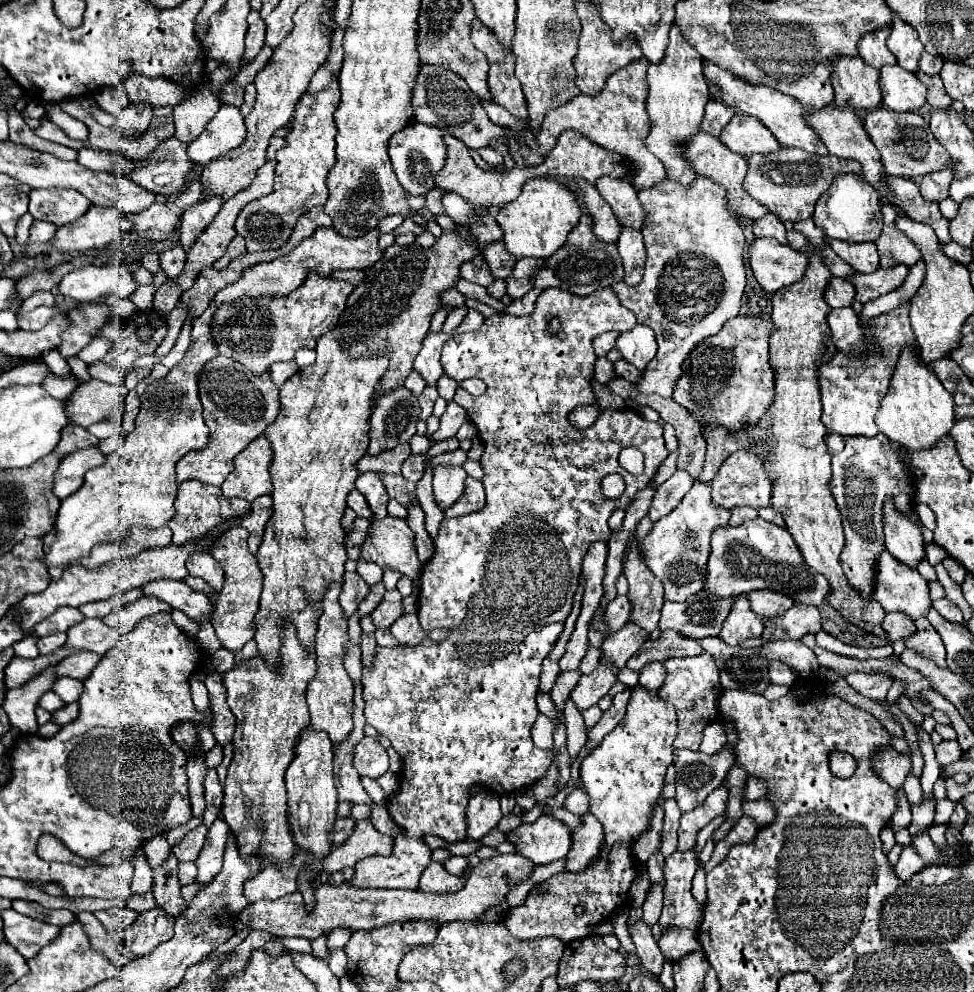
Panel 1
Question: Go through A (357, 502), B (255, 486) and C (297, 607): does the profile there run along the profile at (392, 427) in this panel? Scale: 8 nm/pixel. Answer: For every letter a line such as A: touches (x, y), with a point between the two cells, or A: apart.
A: apart
B: apart
C: touches (368, 427)

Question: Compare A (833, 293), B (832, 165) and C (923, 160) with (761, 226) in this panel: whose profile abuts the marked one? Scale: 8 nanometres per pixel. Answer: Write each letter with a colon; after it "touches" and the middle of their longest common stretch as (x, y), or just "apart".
A: apart
B: touches (777, 216)
C: apart

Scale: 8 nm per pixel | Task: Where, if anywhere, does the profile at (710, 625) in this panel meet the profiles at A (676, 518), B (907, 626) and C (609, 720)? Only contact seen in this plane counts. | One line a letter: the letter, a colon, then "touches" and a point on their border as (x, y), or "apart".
A: touches (686, 599)
B: apart
C: apart

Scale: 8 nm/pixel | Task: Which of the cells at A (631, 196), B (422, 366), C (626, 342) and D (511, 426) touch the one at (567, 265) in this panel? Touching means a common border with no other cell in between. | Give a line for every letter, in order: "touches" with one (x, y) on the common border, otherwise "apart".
A: apart
B: apart
C: apart
D: touches (576, 293)

